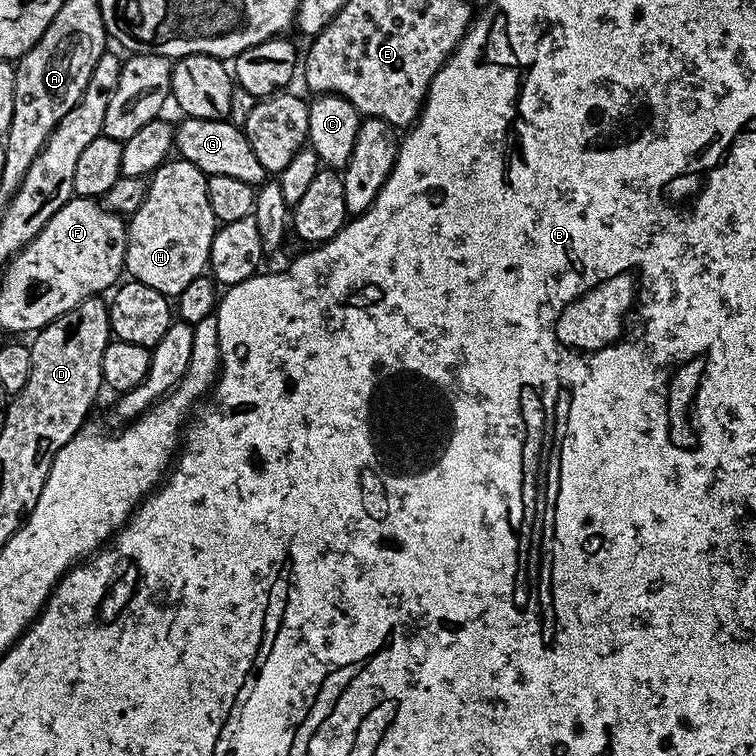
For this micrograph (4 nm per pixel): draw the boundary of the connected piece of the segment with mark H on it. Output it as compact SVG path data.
M166 159L156 171L152 172L145 200L130 216L127 225L128 245L124 251L127 275L169 298L180 296L182 290L186 290L186 286L194 282L194 278L205 275L210 258L210 246L214 242L214 234L218 227L214 210L210 210L208 177L189 160Z

